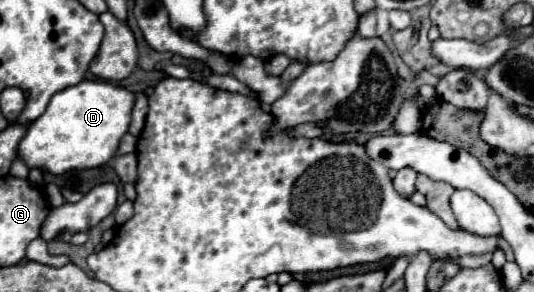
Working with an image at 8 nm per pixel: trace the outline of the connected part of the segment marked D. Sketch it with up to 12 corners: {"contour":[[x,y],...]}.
{"contour":[[82,80],[20,142],[52,174],[116,156],[136,94]]}

